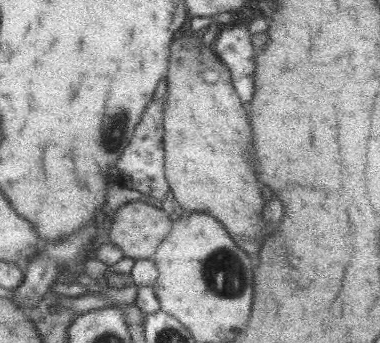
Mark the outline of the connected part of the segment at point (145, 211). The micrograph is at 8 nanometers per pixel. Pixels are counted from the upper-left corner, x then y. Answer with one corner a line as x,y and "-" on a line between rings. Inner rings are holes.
134,200
122,206
115,213
106,238
119,246
129,258
152,259
161,242
172,230
174,218
175,216
171,216
162,208
155,208
152,204
142,200

